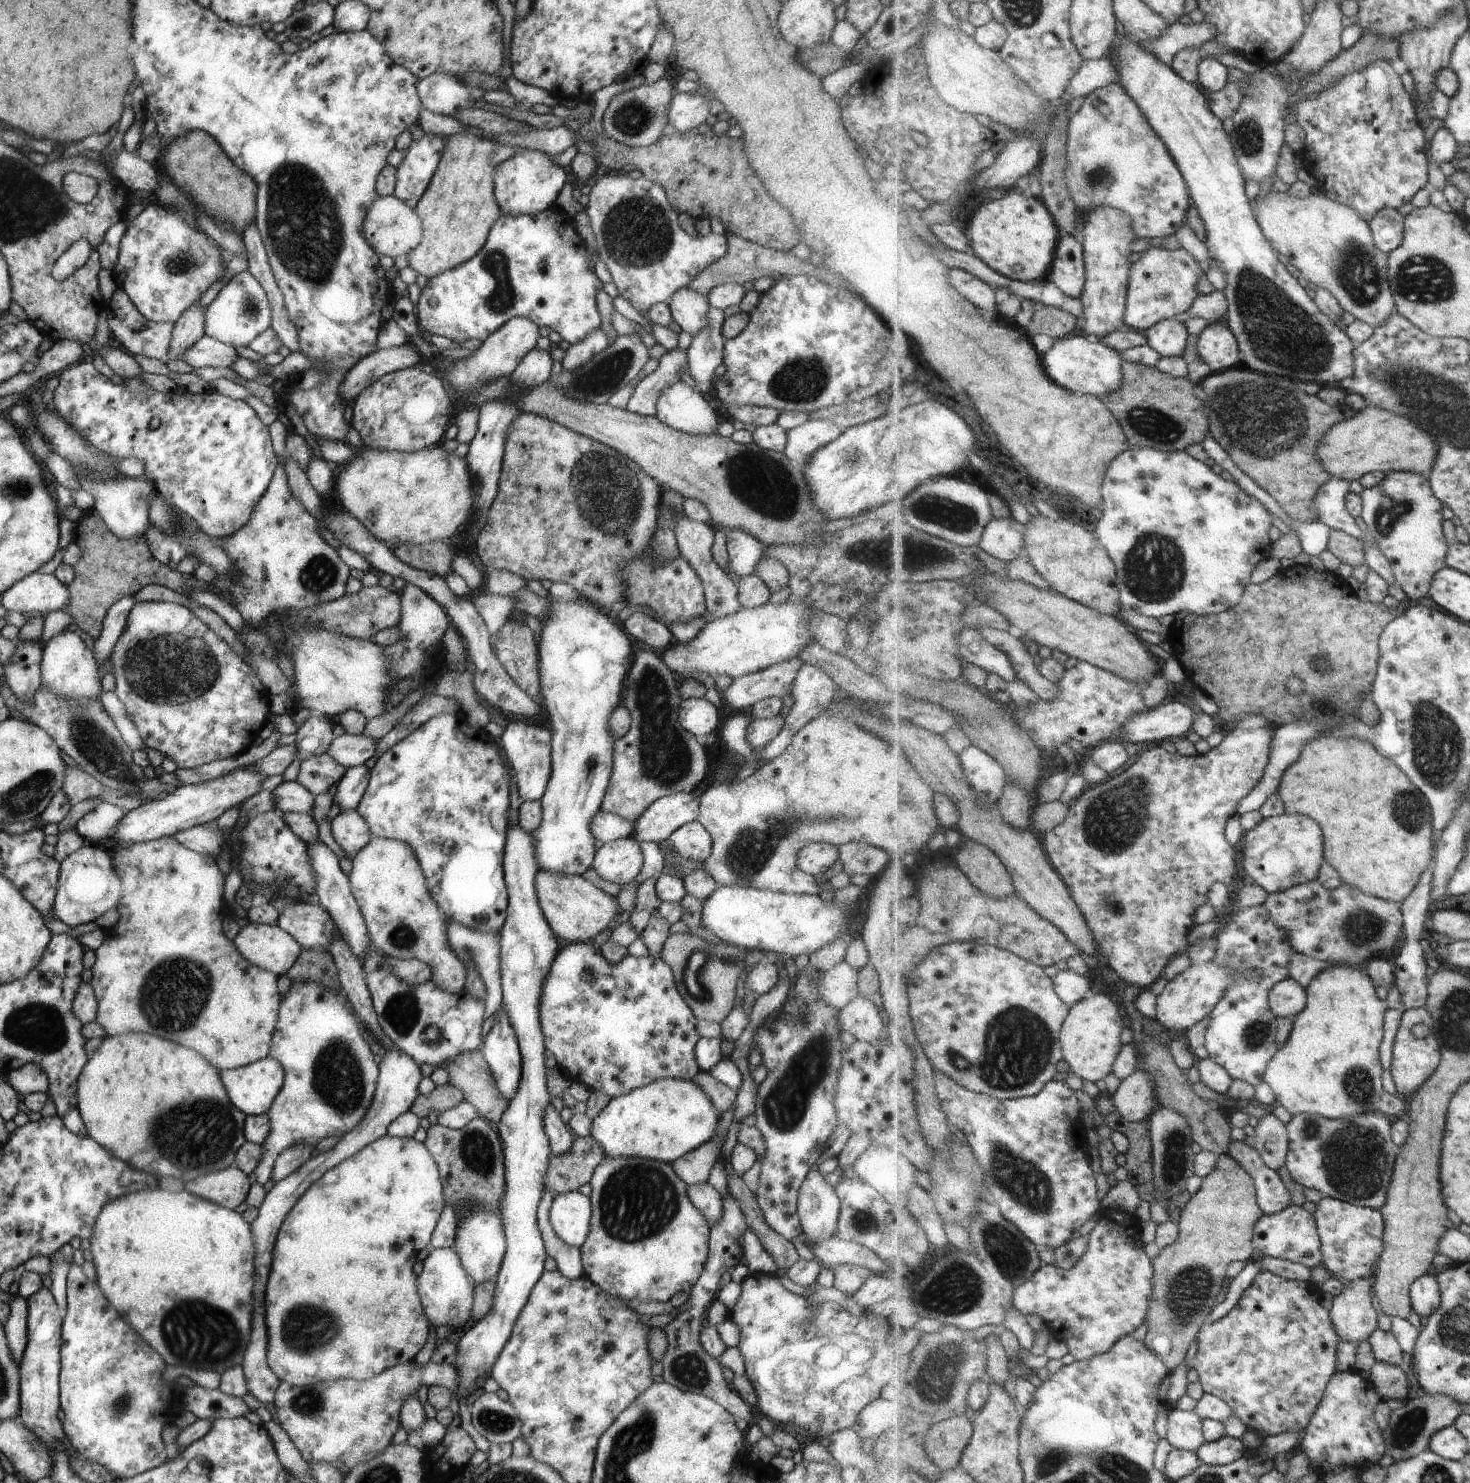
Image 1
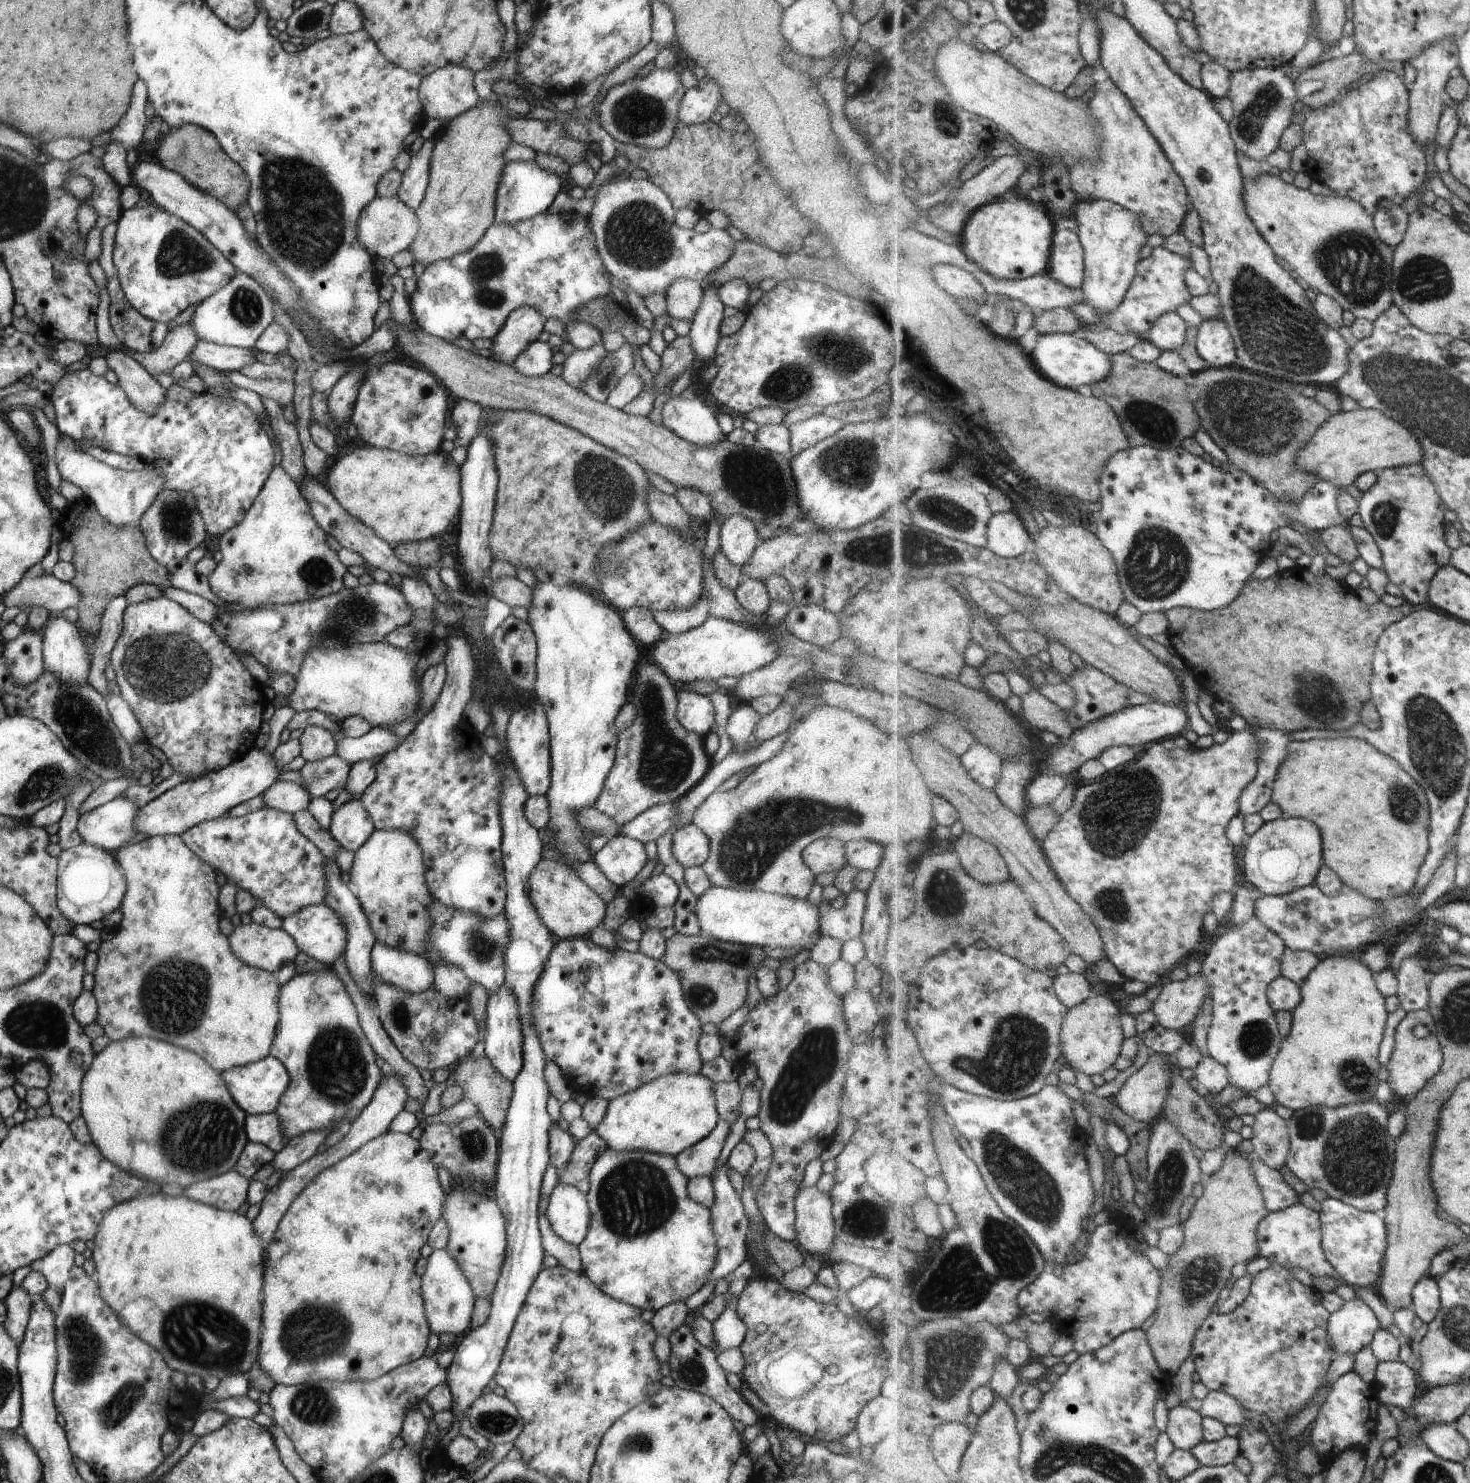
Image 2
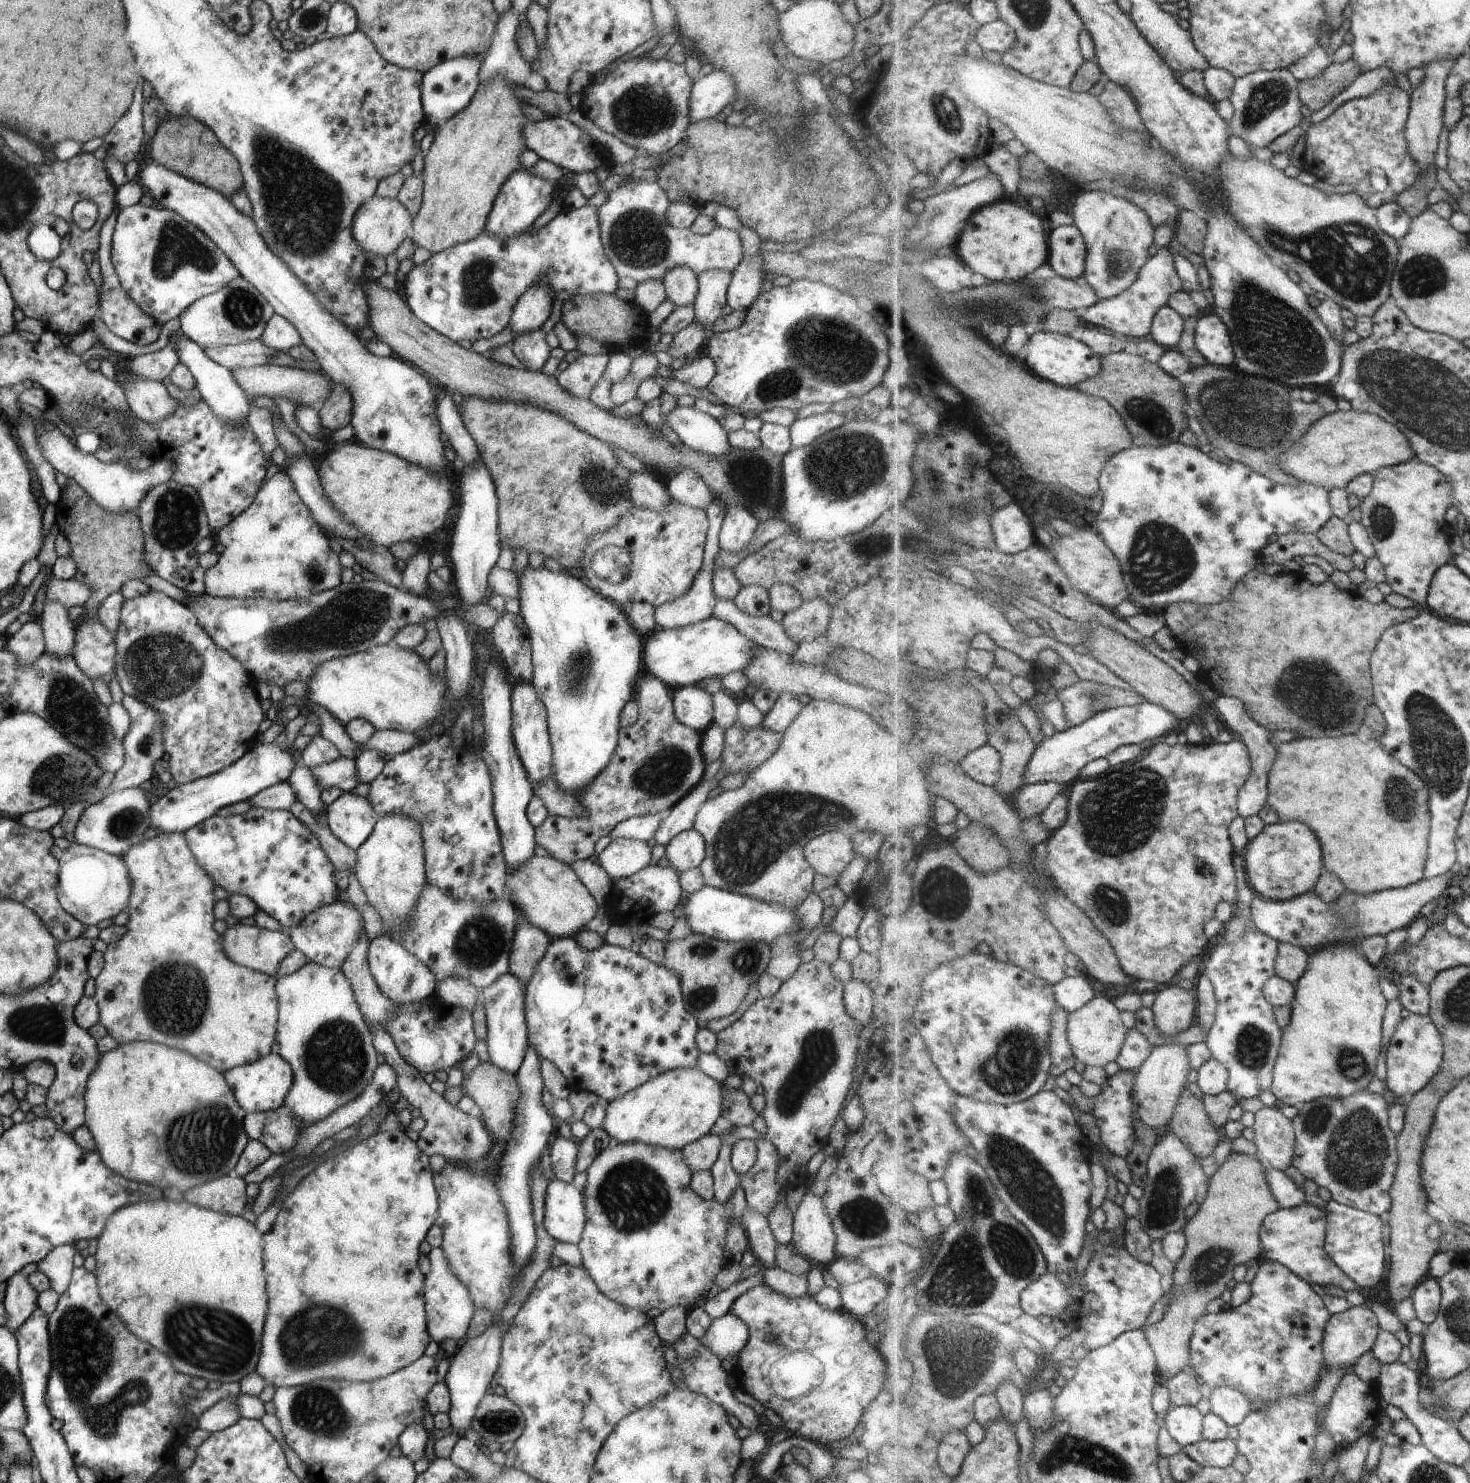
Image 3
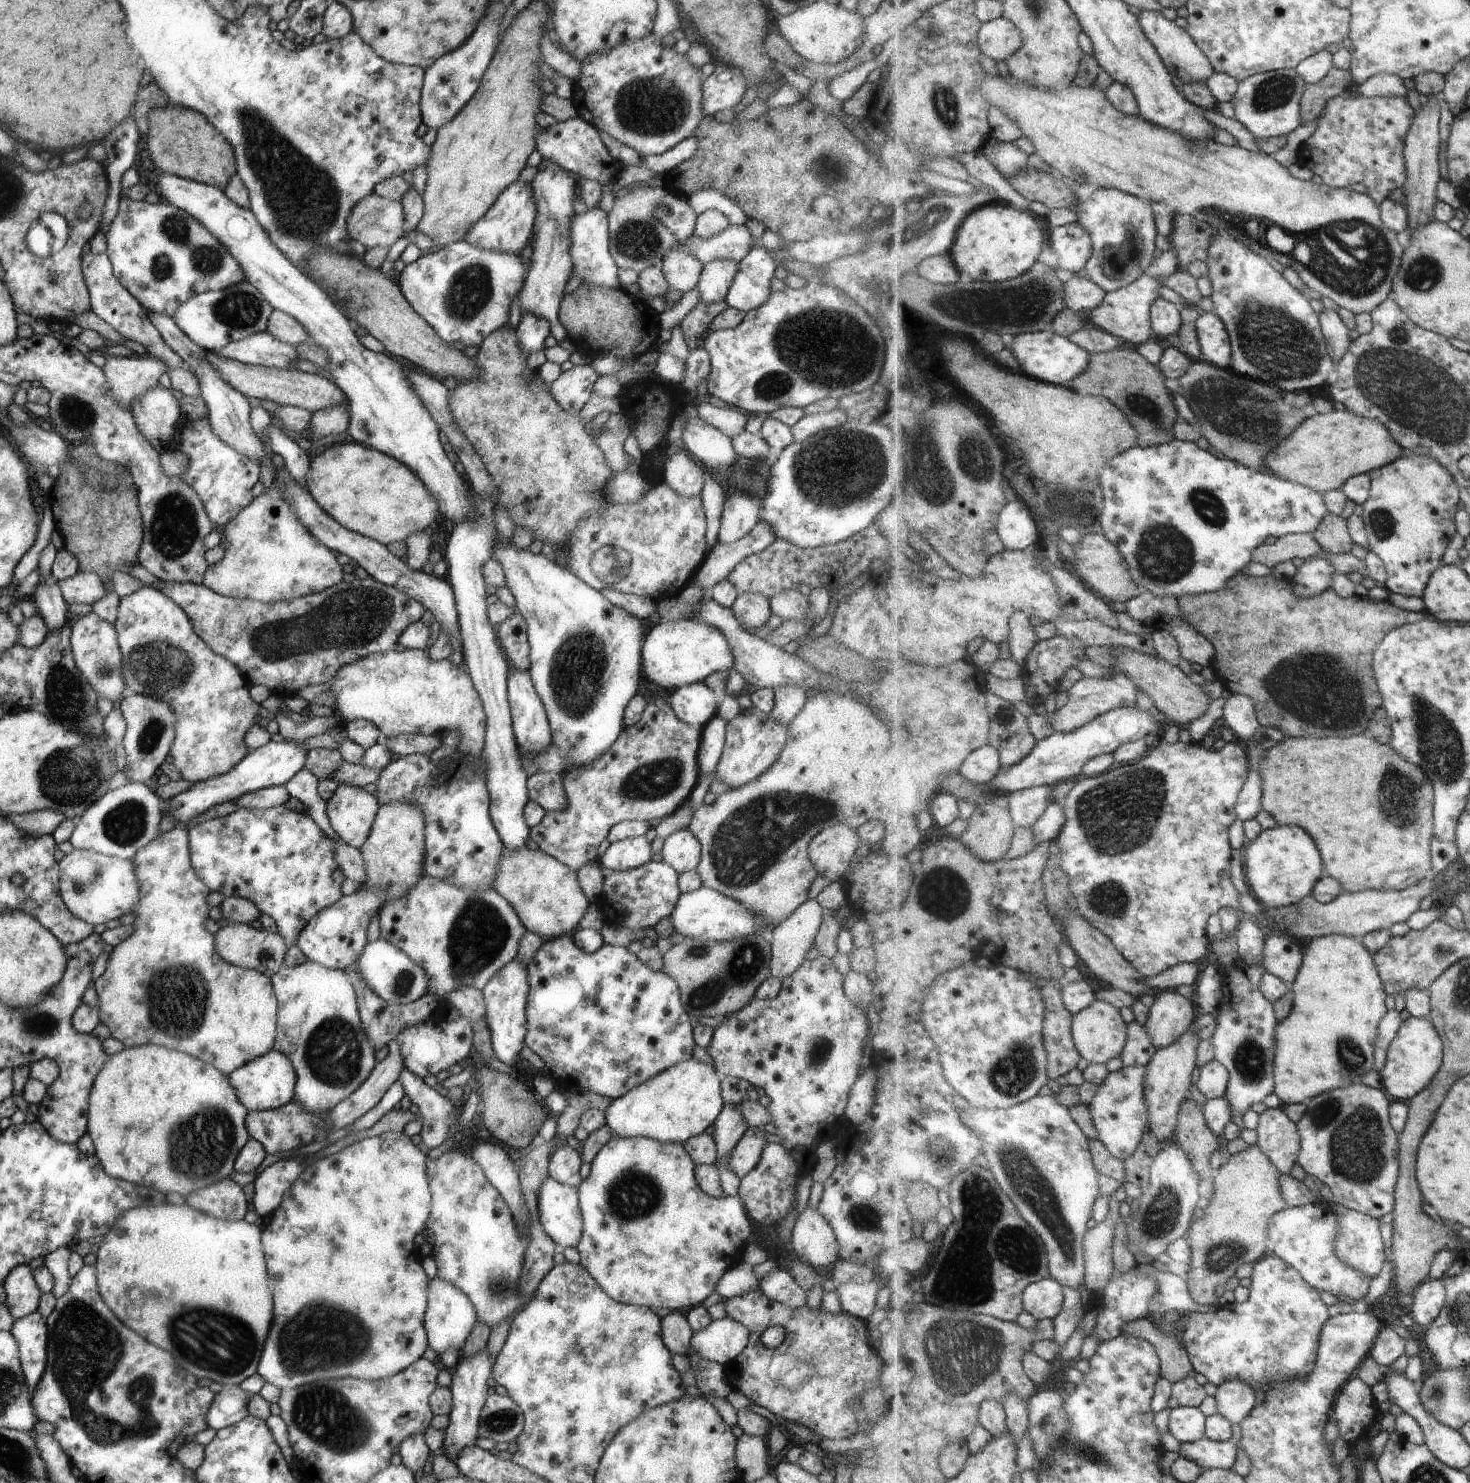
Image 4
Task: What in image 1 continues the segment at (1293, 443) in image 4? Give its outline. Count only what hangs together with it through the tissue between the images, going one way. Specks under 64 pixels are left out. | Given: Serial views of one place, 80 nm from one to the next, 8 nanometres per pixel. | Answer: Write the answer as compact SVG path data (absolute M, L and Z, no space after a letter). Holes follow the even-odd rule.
M1368 406L1357 411L1353 417L1347 417L1331 427L1316 448L1316 458L1323 469L1332 475L1333 479L1347 480L1347 482L1360 481L1363 476L1378 471L1385 474L1392 471L1414 471L1428 476L1433 469L1437 454L1436 436L1429 435L1425 428L1417 425L1407 416L1395 415L1390 411Z

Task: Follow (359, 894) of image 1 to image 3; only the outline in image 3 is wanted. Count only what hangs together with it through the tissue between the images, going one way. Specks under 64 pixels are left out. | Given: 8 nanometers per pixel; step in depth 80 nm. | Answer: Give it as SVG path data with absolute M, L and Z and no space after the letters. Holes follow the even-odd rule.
M386 814L377 817L371 834L368 834L363 844L360 844L354 851L356 859L353 873L366 896L367 904L371 905L379 914L382 920L381 934L386 936L389 929L398 929L406 925L408 912L415 904L416 898L426 882L419 823L415 822L415 819L403 815ZM447 977L434 985L434 993L440 998L440 1002L447 1007L456 1006L470 1014L478 1001L478 994L481 992L472 984L461 977Z

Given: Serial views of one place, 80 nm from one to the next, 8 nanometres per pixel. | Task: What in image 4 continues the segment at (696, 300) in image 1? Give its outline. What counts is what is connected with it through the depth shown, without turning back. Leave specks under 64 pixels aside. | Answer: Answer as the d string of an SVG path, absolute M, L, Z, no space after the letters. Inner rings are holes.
M681 243L670 246L661 263L669 290L683 294L692 289L698 283L702 265Z

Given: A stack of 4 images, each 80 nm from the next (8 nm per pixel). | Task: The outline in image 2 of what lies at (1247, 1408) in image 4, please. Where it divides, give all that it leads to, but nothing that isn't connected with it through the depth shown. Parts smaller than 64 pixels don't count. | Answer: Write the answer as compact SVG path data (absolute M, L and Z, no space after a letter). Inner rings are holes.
M1208 1391L1202 1397L1200 1414L1205 1417L1215 1418L1223 1425L1245 1426L1250 1417L1245 1408L1227 1392Z

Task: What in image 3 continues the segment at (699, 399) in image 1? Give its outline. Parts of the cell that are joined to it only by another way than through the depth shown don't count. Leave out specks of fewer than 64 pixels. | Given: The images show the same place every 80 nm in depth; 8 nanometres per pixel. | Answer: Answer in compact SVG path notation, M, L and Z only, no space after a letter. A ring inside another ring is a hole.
M675 405L666 415L666 422L680 442L691 450L701 450L703 454L721 458L732 447L719 422L695 407Z

